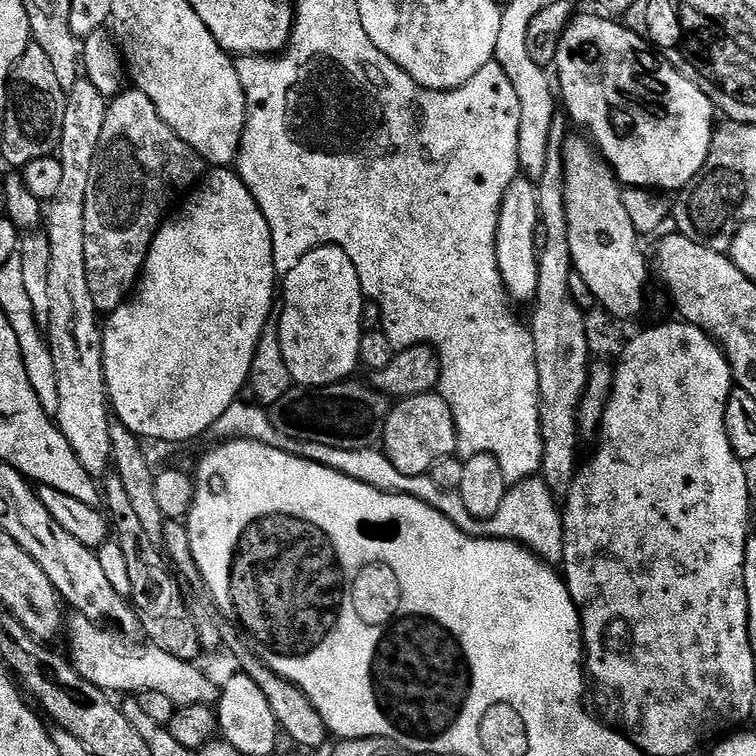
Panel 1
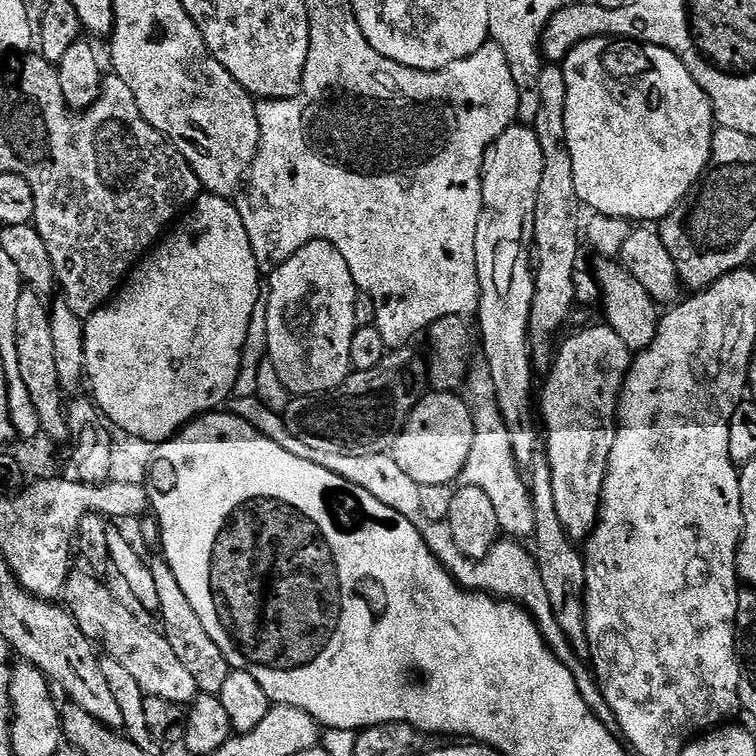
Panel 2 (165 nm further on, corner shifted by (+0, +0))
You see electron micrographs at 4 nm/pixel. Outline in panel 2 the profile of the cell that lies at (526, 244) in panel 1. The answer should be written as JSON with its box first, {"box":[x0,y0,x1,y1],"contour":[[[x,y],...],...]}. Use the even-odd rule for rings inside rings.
{"box":[474,122,542,469],"contour":[[[519,122],[506,129],[495,142],[488,148],[488,153],[484,155],[484,173],[482,174],[482,214],[478,218],[478,234],[474,234],[474,250],[476,251],[476,265],[478,266],[478,282],[480,283],[480,328],[478,324],[478,340],[484,343],[484,358],[486,366],[490,370],[490,376],[494,378],[494,388],[496,390],[496,401],[500,406],[500,413],[506,422],[506,430],[510,430],[510,446],[514,446],[514,458],[521,469],[531,469],[534,458],[538,454],[536,448],[536,428],[538,432],[538,420],[534,415],[534,392],[532,396],[532,376],[534,377],[534,365],[532,363],[532,345],[528,334],[528,323],[530,322],[530,310],[534,302],[536,293],[536,277],[534,275],[534,214],[538,206],[538,186],[542,182],[542,142],[538,140],[535,127]]]}

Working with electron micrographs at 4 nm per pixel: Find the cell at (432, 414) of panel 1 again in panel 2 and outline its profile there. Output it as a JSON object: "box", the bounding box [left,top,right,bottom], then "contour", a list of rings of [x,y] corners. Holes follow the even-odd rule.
{"box":[390,390,474,485],"contour":[[[432,390],[424,395],[417,399],[390,455],[396,459],[398,466],[402,466],[402,471],[410,474],[410,478],[420,485],[452,484],[459,481],[460,471],[466,466],[466,458],[470,458],[470,446],[474,446],[474,422],[468,402],[456,392]]]}

